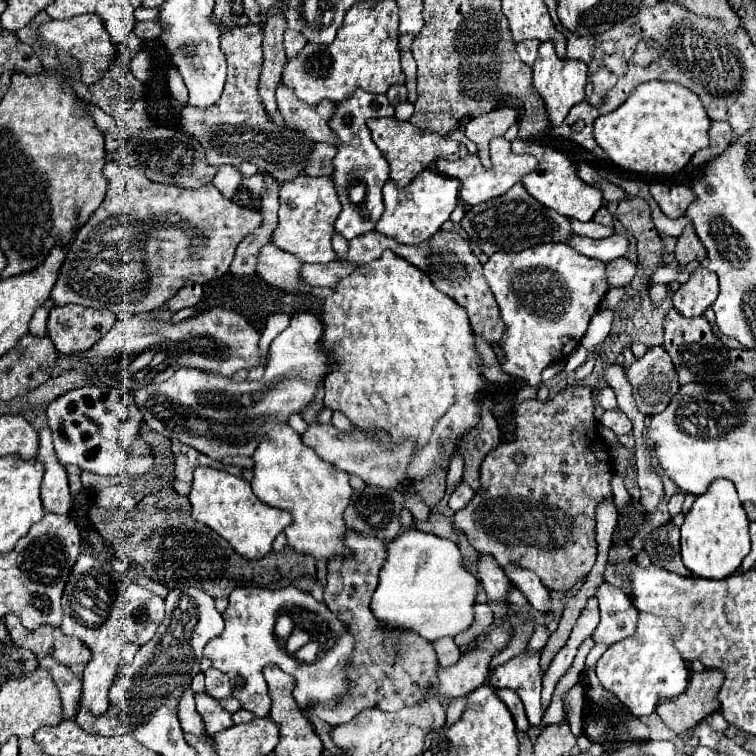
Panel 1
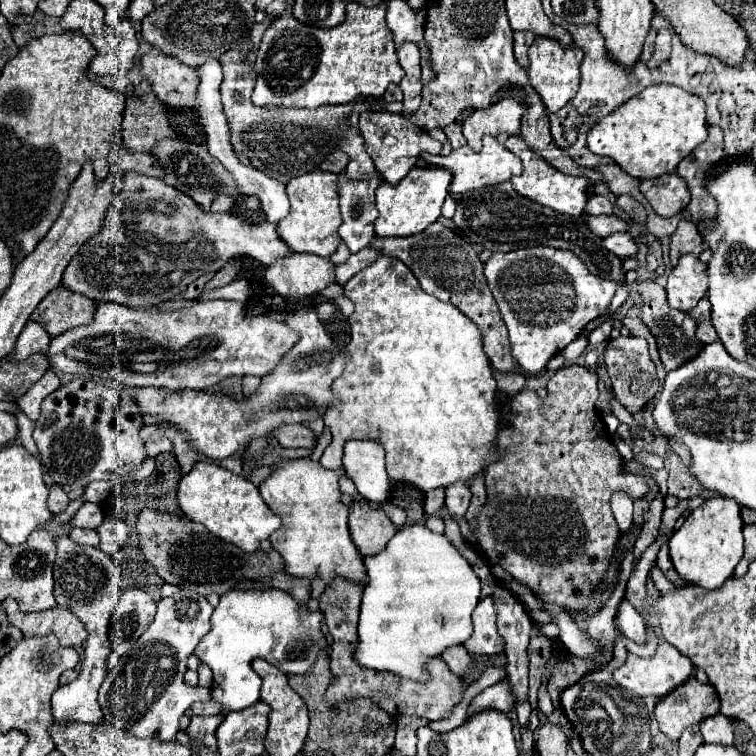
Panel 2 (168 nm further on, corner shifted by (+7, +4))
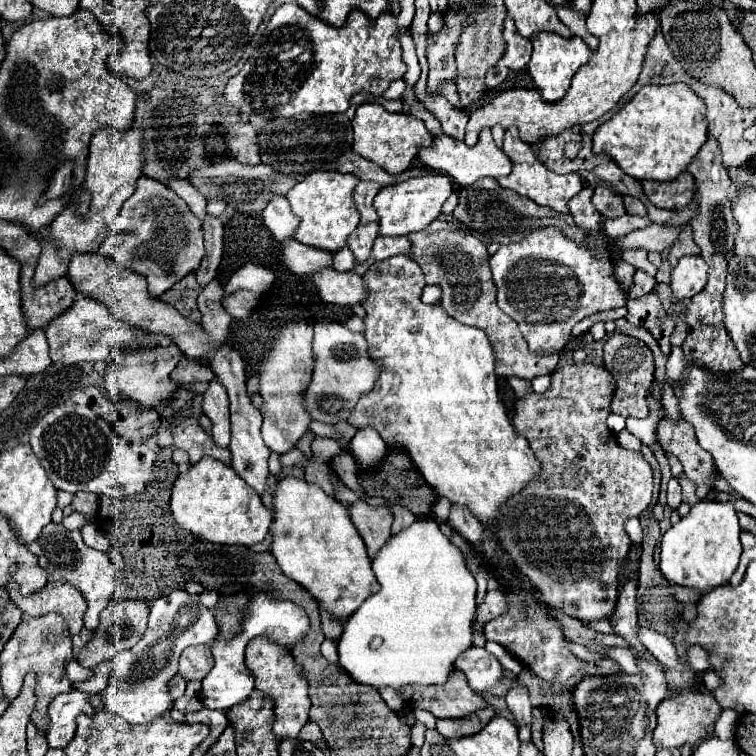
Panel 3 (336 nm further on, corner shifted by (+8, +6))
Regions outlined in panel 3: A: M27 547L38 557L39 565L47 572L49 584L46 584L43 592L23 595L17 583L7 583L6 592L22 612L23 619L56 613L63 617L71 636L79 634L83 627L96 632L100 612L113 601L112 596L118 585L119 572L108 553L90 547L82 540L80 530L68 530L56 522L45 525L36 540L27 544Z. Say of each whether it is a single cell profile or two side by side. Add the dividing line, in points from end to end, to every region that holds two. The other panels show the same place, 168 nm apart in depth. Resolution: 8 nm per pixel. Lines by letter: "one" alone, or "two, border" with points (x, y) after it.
A: two, border (49, 584), (57, 582), (68, 583), (79, 592), (86, 605), (82, 619), (84, 626)

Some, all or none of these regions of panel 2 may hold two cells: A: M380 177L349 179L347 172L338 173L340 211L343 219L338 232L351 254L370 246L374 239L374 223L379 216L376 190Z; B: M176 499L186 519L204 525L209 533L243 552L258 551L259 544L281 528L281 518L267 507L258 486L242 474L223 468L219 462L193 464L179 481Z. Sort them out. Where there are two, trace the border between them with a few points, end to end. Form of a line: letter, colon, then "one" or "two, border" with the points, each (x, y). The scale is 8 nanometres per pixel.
A: one
B: one

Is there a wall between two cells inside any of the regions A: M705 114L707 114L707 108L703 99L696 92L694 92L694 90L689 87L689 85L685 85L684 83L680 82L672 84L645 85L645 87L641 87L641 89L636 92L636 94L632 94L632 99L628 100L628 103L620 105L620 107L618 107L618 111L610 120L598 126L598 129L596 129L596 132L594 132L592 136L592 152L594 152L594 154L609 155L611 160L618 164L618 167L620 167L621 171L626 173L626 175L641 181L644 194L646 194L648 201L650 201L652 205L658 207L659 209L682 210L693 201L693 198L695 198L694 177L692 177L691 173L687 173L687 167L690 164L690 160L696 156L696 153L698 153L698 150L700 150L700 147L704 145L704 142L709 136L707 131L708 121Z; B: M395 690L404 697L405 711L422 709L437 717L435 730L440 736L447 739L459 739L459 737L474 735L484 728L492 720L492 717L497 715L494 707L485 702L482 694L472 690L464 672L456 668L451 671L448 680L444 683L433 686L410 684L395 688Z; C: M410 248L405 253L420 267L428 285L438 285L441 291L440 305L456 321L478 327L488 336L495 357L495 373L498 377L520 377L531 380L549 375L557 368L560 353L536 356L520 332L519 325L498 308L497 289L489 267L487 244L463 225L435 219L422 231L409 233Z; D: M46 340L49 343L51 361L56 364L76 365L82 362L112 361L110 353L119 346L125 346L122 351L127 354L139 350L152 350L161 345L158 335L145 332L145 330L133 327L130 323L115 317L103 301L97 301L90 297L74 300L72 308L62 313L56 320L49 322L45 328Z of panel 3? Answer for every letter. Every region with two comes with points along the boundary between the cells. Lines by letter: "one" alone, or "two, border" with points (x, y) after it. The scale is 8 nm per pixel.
A: two, border (686, 172), (682, 171), (669, 180), (644, 179), (641, 182)
B: two, border (485, 703), (466, 716), (460, 718), (439, 718), (437, 720)
C: one
D: one

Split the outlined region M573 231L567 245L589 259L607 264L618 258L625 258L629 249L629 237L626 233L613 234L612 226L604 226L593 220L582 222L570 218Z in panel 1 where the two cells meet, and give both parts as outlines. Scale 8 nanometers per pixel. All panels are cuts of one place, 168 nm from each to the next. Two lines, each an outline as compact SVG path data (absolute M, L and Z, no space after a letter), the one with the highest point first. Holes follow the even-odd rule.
M570 218L570 224L573 234L575 235L590 237L591 239L605 239L606 237L613 235L612 226L600 225L593 220L582 222Z
M626 233L613 234L605 239L591 239L572 234L567 240L568 247L589 259L596 259L607 264L618 258L625 258L629 249L629 237Z

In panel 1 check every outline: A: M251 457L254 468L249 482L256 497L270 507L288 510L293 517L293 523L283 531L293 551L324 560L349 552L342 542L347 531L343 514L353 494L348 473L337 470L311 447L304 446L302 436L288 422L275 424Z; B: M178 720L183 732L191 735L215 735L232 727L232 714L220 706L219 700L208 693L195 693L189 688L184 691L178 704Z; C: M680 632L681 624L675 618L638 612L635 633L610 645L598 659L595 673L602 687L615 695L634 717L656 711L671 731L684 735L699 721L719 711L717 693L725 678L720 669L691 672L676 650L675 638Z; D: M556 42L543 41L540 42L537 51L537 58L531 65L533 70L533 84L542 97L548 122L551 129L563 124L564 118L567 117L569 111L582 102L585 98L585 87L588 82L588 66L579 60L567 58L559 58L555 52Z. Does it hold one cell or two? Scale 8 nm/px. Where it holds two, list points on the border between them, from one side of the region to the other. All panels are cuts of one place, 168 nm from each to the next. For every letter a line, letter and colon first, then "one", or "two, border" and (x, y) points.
A: one
B: two, border (195, 693), (195, 710), (203, 721), (204, 730), (207, 733)
C: two, border (691, 672), (685, 689), (674, 697), (663, 698), (656, 705), (655, 710)
D: one

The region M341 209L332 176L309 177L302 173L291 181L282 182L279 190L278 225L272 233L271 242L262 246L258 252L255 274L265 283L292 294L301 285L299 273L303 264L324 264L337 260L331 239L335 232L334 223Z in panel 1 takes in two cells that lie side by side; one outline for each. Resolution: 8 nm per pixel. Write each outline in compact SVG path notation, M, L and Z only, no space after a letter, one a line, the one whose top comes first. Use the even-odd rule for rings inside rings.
M302 173L291 181L282 182L279 190L278 225L272 233L271 242L278 249L295 255L303 264L324 264L337 260L331 239L341 209L332 176L309 177Z
M272 242L260 248L255 274L265 283L292 294L300 285L299 273L303 262L295 255L278 249Z

